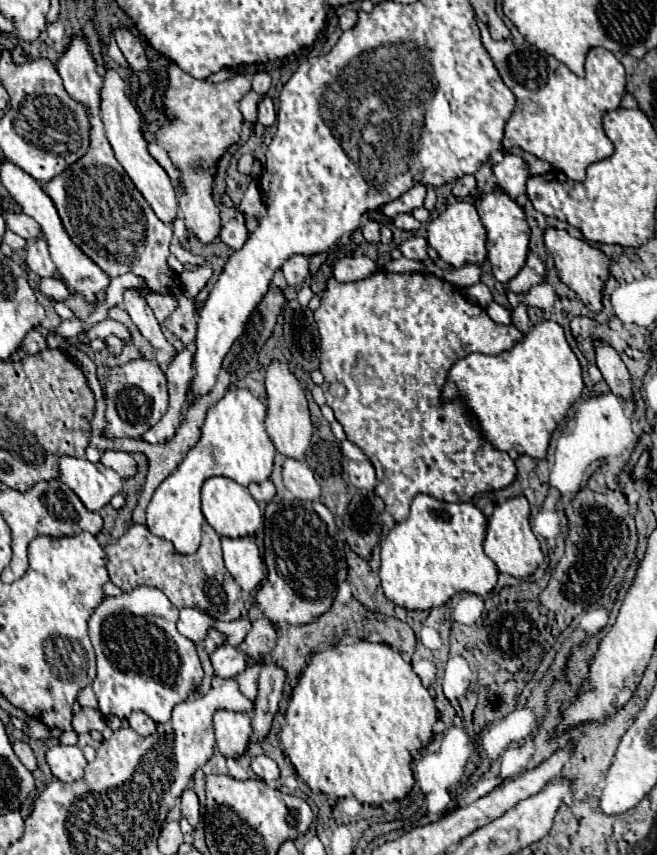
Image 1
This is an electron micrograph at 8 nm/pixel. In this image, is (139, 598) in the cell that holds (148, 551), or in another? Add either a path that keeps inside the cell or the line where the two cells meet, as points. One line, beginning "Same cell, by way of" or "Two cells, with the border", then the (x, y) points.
Two cells, with the border (122, 593), (132, 592), (135, 588), (140, 588), (141, 586), (159, 588), (169, 598), (171, 604), (180, 611)

